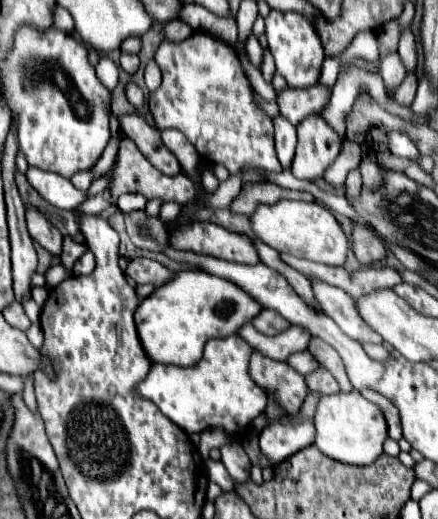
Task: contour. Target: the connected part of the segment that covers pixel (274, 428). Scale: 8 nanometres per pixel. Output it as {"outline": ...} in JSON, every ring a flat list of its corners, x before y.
{"outline":[[292,418,288,424,274,422,262,430,260,448,272,464,278,464,290,454,314,444,314,434,314,424,308,418]]}

